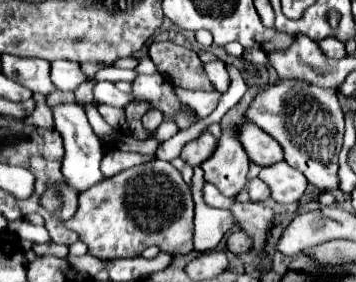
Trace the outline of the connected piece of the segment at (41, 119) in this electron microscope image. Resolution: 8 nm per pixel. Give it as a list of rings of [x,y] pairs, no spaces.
[[[34,93],[33,99],[37,101],[34,114],[23,118],[23,121],[40,128],[55,128],[52,111],[45,102],[46,96],[41,93]]]

